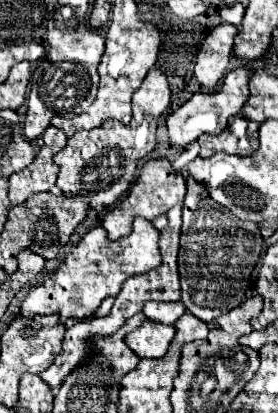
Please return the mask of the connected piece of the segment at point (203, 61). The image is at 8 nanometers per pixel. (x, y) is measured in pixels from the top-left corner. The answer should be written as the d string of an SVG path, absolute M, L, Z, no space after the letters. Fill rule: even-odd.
M221 23L203 41L197 53L197 61L195 61L195 77L203 87L215 89L221 77L225 75L235 33L237 33L235 25Z

